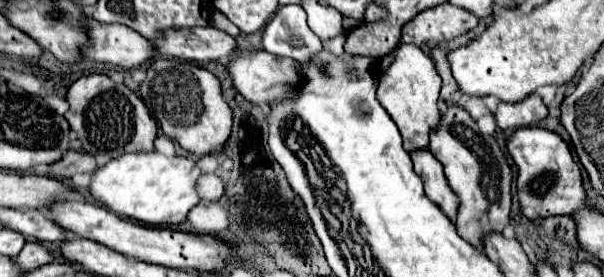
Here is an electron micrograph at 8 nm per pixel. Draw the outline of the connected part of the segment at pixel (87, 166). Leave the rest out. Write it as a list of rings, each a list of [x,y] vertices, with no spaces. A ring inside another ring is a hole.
[[[69,150],[69,152],[65,152],[65,156],[63,156],[61,160],[57,160],[57,164],[53,164],[53,166],[49,166],[49,168],[51,168],[49,172],[51,172],[53,178],[63,180],[63,178],[71,178],[71,176],[77,174],[77,172],[87,172],[87,174],[91,174],[91,172],[97,168],[97,164],[95,164],[93,156],[87,154],[87,152]]]

